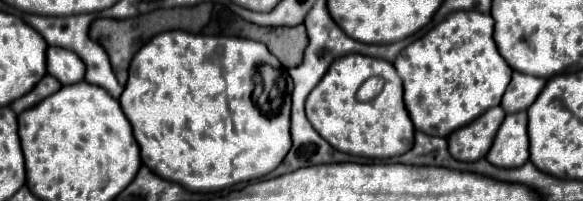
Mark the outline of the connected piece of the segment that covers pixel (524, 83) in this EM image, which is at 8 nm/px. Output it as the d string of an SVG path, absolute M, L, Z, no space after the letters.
M513 73L513 79L503 95L501 107L505 109L505 113L517 113L517 111L525 111L541 93L545 85L545 79L541 77L533 77L533 75L525 75L525 73Z

